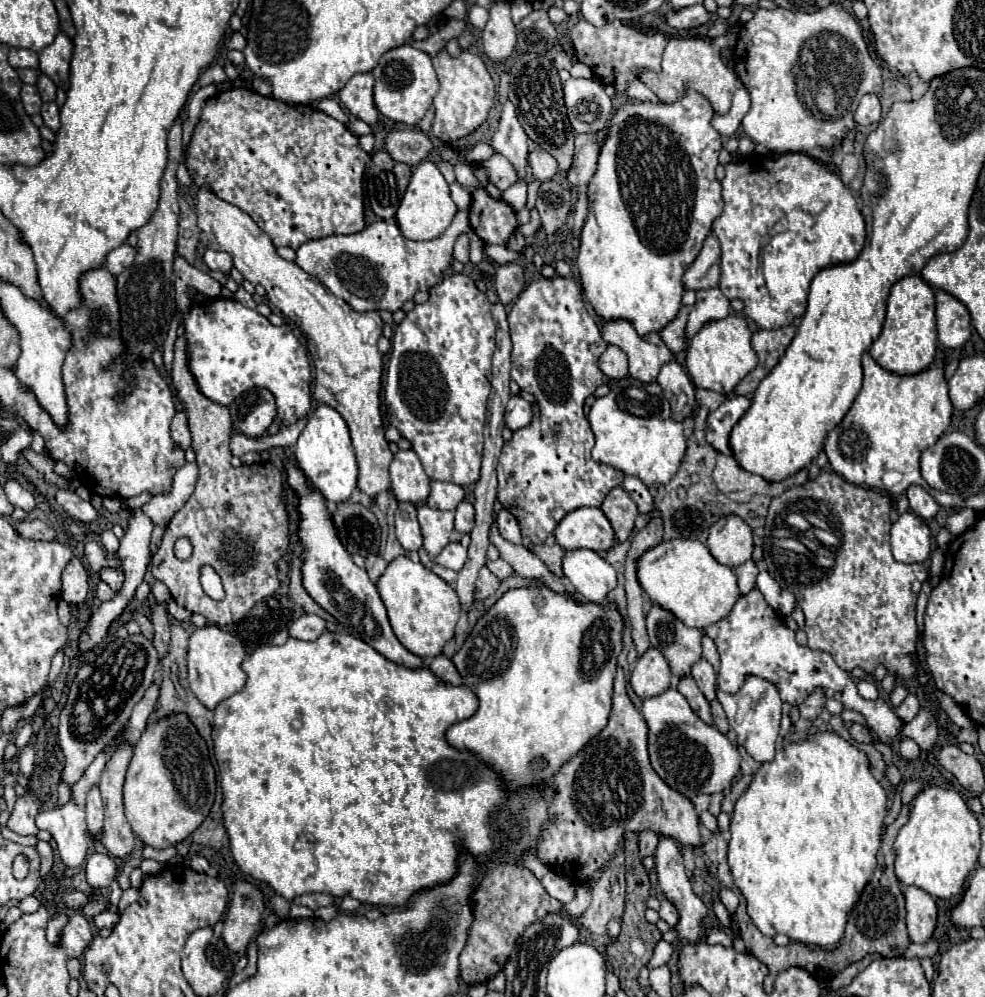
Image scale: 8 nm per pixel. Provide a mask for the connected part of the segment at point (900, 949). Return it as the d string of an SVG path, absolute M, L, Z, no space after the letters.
M903 804L901 806L901 812L899 816L895 818L893 824L887 826L885 834L883 834L883 842L881 842L881 850L877 854L877 868L875 868L875 874L871 878L871 882L867 884L867 888L863 890L859 902L855 904L853 912L849 914L849 922L847 922L847 930L845 930L845 938L841 940L841 944L835 948L835 950L811 950L807 948L805 944L799 944L799 942L789 942L787 946L777 946L773 942L773 938L761 934L757 930L757 926L751 922L747 910L745 910L745 904L741 902L739 908L737 908L737 926L741 930L741 938L747 946L747 950L757 958L761 960L771 974L777 974L781 970L787 970L791 966L799 966L799 968L805 968L809 974L813 974L813 978L817 980L829 980L831 976L839 974L845 966L861 960L863 956L867 956L869 952L879 952L881 956L887 956L887 958L897 958L901 956L907 946L909 946L909 938L907 938L907 926L905 926L905 896L903 896L903 888L899 884L899 880L895 878L895 872L893 872L893 860L895 860L895 854L893 854L893 842L897 838L897 832L901 830L901 826L909 820L909 806Z

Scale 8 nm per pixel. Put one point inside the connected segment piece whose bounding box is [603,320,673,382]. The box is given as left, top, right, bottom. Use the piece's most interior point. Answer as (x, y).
(646, 355)

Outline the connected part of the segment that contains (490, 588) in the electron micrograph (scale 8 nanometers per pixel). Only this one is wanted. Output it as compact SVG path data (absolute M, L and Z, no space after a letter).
M483 566L483 568L481 568L481 572L479 572L475 598L477 598L477 600L485 600L487 596L495 594L495 590L499 588L499 584L501 584L501 580L499 580L497 576L493 576L493 574L491 574L491 570L489 570L487 566Z

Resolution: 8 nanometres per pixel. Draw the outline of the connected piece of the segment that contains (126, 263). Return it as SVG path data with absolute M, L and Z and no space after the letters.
M127 242L113 248L107 258L105 258L105 268L113 274L113 276L119 276L125 268L129 268L135 260L135 248L131 248Z

